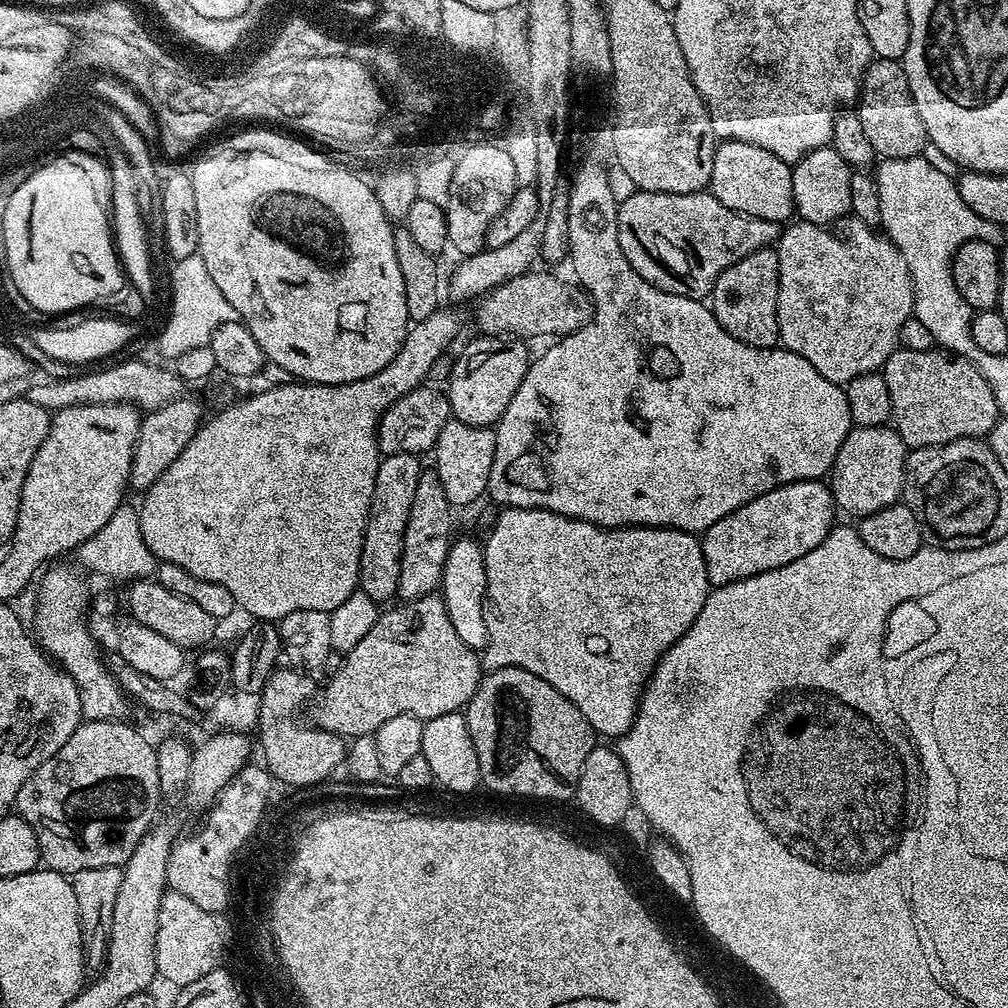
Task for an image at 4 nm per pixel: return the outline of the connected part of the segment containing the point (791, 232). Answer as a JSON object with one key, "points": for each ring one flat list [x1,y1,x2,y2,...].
{"points":[[792,222,781,231,776,248,780,259,780,344,789,352,806,358,822,378,841,386,868,372,880,372,886,358,890,358,900,344,902,326,914,316,912,279,906,258,887,236,875,236,872,230,860,231,864,232,856,232,849,240,843,240,819,224]]}

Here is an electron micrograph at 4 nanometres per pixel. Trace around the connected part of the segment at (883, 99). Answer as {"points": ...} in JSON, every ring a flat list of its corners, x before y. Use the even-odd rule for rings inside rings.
{"points":[[873,59,860,84,858,111,862,130,866,130,866,138,870,138,870,146,874,146,877,157,886,160,914,158,921,155,925,144,929,143,922,114,918,114,918,106,908,89,904,65,899,60]]}

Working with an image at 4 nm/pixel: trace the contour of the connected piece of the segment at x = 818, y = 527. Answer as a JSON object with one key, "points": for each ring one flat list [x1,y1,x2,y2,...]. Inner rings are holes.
{"points":[[823,479,795,480,793,484,771,488,702,533,700,545,706,558,709,585,733,584,810,554,834,526,835,516,838,516,836,501]]}

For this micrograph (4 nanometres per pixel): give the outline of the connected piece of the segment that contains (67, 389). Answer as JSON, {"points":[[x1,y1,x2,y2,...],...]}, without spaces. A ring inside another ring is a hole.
{"points":[[128,360,125,364,116,364,113,368,104,368,101,372,88,372,85,376,72,376,69,380,52,380,46,384,36,384,26,399,55,414,61,408,79,404,130,404,137,410,160,408,166,402,175,400,182,392,182,381,175,371,159,368,156,364,147,364,144,360]]}

